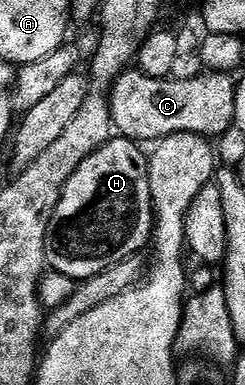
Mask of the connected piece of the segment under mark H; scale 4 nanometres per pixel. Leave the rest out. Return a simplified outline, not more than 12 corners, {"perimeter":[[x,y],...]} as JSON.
{"perimeter":[[113,136],[65,183],[48,265],[77,282],[149,248],[148,157]]}

